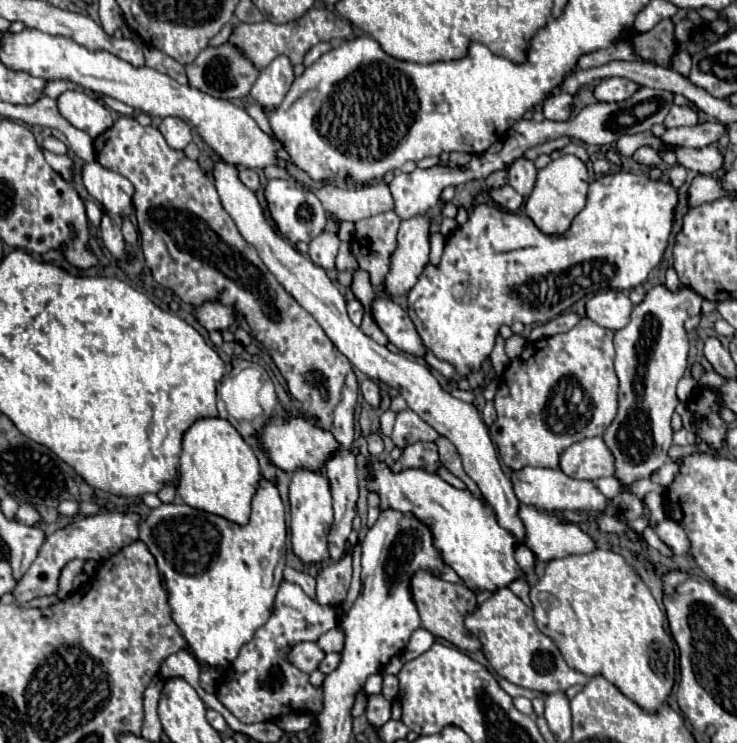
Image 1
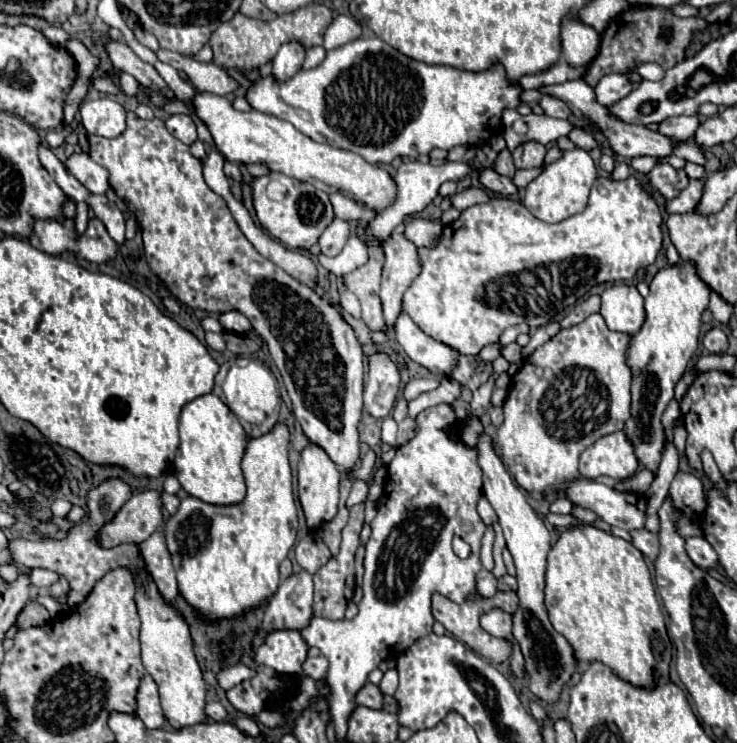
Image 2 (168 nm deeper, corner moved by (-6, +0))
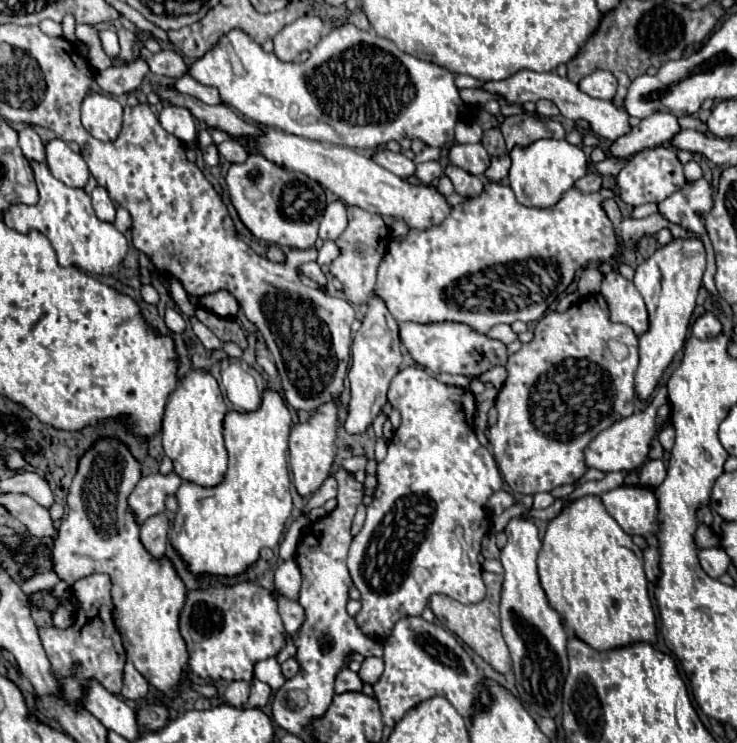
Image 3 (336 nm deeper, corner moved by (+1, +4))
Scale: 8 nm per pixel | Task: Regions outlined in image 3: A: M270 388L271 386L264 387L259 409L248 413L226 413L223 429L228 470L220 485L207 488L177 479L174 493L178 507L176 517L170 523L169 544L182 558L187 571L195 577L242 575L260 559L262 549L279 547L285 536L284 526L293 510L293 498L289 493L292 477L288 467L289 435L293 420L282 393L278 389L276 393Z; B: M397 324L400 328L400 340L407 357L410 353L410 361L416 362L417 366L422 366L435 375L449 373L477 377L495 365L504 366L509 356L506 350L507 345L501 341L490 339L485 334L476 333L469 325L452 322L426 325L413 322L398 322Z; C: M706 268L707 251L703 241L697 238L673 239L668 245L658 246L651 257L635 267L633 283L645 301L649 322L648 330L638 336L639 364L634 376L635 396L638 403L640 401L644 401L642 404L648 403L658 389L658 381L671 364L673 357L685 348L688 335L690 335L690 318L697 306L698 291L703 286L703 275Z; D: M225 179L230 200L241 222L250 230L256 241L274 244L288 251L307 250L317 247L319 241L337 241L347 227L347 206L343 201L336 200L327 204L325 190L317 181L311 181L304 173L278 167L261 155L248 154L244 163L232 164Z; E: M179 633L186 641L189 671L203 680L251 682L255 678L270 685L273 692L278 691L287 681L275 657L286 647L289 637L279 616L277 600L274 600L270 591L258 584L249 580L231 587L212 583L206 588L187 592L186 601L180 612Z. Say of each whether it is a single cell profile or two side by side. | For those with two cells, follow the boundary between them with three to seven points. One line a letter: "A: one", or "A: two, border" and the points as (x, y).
A: one
B: one
C: one
D: two, border (327, 204), (318, 226), (317, 236), (319, 240)
E: two, border (274, 658), (269, 656), (259, 660), (253, 667), (253, 677)

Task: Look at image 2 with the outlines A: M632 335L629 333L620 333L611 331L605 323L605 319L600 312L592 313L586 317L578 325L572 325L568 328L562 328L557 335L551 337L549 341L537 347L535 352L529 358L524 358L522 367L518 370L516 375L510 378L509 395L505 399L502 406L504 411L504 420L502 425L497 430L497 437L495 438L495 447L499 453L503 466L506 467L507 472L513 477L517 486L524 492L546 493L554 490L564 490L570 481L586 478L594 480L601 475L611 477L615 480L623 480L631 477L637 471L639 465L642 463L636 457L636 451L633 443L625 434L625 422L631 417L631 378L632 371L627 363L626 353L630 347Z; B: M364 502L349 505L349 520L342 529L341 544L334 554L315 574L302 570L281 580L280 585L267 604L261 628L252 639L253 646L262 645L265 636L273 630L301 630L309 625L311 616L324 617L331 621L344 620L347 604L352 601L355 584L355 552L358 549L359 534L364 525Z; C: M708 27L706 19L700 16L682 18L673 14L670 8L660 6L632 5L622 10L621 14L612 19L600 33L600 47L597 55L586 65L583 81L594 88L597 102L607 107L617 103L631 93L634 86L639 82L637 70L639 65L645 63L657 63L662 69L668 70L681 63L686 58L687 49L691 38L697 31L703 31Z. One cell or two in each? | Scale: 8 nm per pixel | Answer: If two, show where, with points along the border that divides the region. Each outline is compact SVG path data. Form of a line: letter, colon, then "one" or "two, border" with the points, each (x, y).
A: two, border (623, 430), (615, 430), (604, 434), (579, 456), (578, 472), (582, 477)
B: two, border (312, 574), (313, 595), (313, 615)
C: two, border (634, 85), (626, 75), (613, 72), (605, 74), (596, 83), (595, 87)

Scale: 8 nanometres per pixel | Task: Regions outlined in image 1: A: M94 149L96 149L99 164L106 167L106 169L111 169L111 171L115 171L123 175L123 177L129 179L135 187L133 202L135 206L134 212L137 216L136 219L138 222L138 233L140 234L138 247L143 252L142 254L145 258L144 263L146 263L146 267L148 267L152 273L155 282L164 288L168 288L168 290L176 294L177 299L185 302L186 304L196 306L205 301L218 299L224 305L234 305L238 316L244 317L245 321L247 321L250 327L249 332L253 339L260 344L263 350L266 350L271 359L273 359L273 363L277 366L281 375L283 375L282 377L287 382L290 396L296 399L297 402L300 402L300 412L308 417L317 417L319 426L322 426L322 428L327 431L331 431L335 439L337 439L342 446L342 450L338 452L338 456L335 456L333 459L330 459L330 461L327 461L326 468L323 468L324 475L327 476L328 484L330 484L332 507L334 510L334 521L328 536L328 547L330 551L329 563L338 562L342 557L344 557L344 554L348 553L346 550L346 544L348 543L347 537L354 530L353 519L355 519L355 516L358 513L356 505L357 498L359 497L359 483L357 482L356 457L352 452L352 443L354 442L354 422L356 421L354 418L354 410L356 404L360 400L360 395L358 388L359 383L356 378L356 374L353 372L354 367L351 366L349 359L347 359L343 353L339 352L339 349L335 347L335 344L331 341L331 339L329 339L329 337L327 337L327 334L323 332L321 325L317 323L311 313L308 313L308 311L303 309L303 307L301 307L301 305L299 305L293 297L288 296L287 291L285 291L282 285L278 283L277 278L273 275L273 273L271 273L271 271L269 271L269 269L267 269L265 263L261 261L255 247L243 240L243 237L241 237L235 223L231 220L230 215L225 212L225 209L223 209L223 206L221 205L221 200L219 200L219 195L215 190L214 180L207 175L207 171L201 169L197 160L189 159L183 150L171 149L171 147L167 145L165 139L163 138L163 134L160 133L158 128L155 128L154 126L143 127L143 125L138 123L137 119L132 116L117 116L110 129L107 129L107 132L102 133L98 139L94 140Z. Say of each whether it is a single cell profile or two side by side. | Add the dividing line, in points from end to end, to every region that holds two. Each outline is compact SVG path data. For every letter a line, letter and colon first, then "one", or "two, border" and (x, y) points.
A: one

